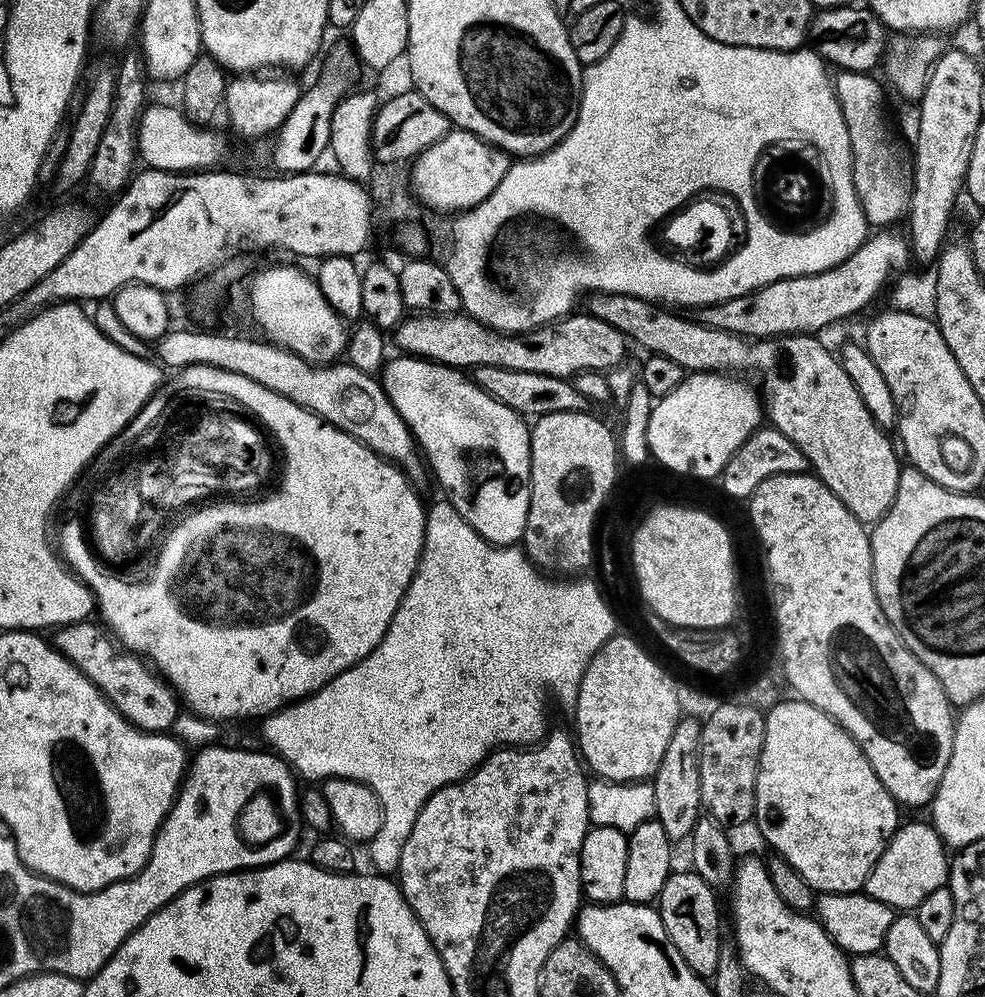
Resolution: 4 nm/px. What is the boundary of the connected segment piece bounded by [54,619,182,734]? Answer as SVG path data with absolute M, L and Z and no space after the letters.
M91 619L79 620L73 624L63 624L55 629L54 646L61 652L69 662L102 693L106 699L113 704L116 709L133 724L135 728L140 728L144 732L167 733L172 727L174 718L182 711L182 701L176 694L176 689L156 671L155 667L143 656L128 651L123 644L117 642L99 623L92 624Z

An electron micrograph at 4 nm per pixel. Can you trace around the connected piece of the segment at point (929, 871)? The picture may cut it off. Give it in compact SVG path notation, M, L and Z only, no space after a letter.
M901 823L888 839L883 854L864 883L863 891L878 898L878 902L886 902L886 906L894 910L914 910L922 898L926 898L926 894L947 885L949 867L949 849L931 823Z

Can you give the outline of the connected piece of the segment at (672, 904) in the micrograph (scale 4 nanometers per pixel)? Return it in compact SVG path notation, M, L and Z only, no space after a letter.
M676 870L666 878L666 886L662 886L662 894L658 901L658 911L662 918L662 926L666 926L666 934L670 934L670 942L674 942L678 954L682 954L682 962L686 962L686 966L690 966L694 974L712 978L722 968L720 904L716 901L717 889L707 884L695 870L687 871Z

